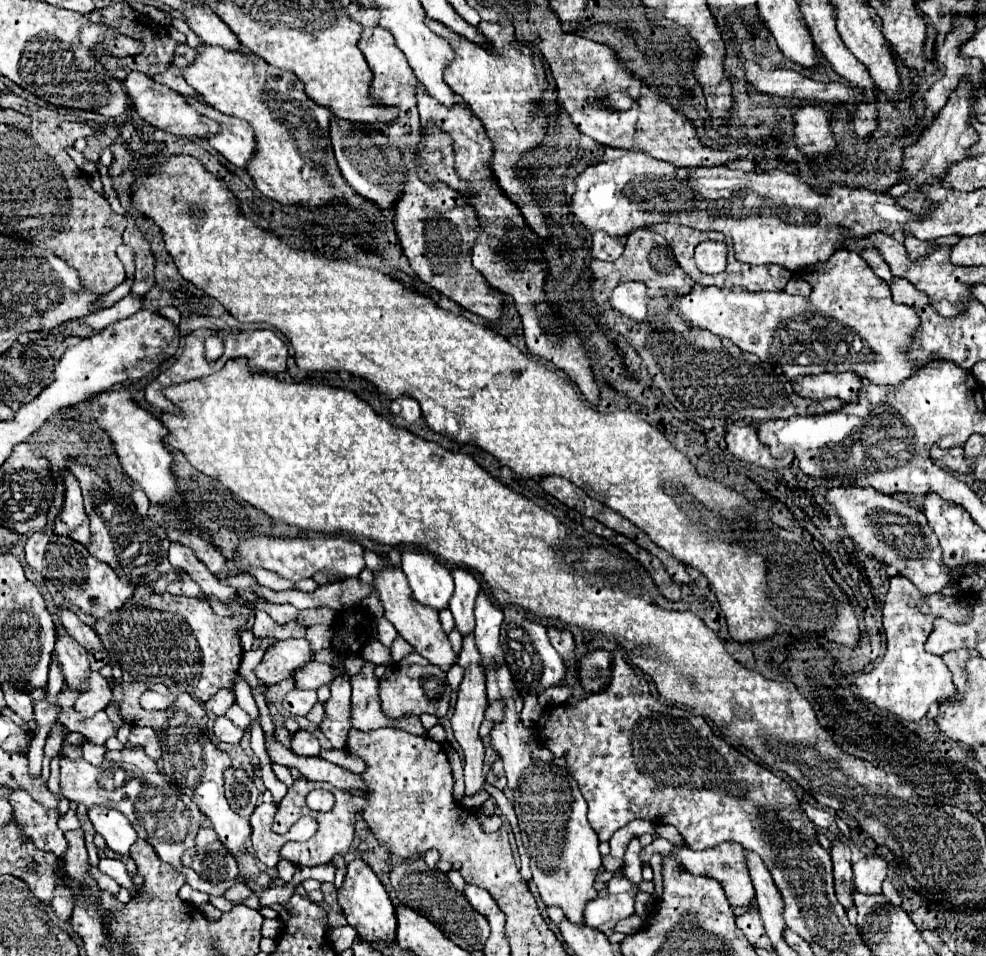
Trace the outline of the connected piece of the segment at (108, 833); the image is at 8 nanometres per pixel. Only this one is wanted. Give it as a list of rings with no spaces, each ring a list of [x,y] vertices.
[[[106,806],[88,808],[88,818],[94,824],[94,830],[106,840],[106,844],[120,854],[128,854],[132,842],[136,842],[136,830],[128,822],[128,818]]]

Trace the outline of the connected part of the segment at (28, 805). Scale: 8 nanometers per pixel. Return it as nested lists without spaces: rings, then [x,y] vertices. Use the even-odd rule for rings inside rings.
[[[14,790],[10,794],[10,804],[14,810],[14,822],[22,824],[24,834],[34,842],[36,848],[52,852],[58,858],[64,856],[68,842],[56,824],[60,818],[58,808],[46,808],[38,804],[24,790]]]

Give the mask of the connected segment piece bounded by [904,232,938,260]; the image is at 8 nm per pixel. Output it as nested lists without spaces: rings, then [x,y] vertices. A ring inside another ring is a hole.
[[[908,232],[908,234],[906,234],[906,240],[904,240],[904,246],[906,246],[906,250],[908,250],[908,258],[910,258],[910,260],[920,260],[920,258],[928,256],[930,252],[934,252],[936,246],[938,246],[938,242],[936,242],[936,240],[920,242],[920,240],[916,240],[916,238]]]

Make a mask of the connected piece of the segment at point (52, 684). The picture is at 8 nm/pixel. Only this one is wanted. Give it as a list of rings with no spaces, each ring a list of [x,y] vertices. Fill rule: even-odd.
[[[54,658],[54,664],[50,666],[50,678],[48,678],[48,696],[54,698],[62,686],[64,686],[64,676],[60,672],[60,666],[56,664],[56,658]]]

